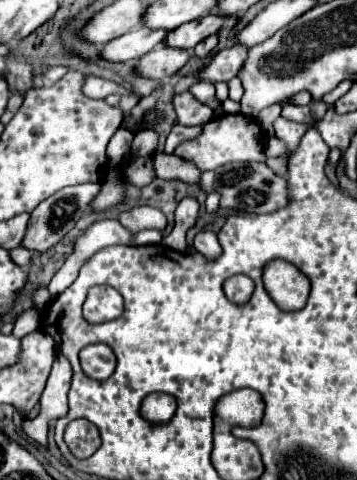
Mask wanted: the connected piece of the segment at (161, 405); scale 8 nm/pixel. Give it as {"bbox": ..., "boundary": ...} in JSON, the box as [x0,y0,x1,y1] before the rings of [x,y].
{"bbox":[141,393,177,425],"boundary":[[[151,393],[141,403],[141,417],[153,425],[167,423],[177,409],[177,401],[167,393]]]}

